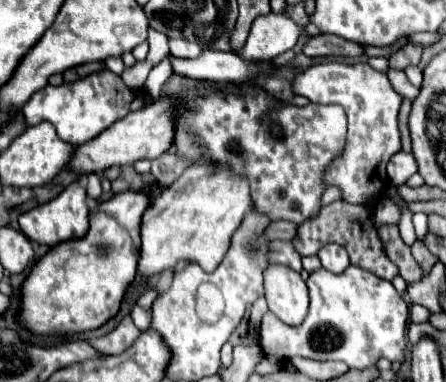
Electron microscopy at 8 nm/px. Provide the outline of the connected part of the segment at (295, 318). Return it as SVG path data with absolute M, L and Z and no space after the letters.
M271 264L265 270L265 298L269 310L289 326L301 324L307 314L307 286L301 274L289 266Z

